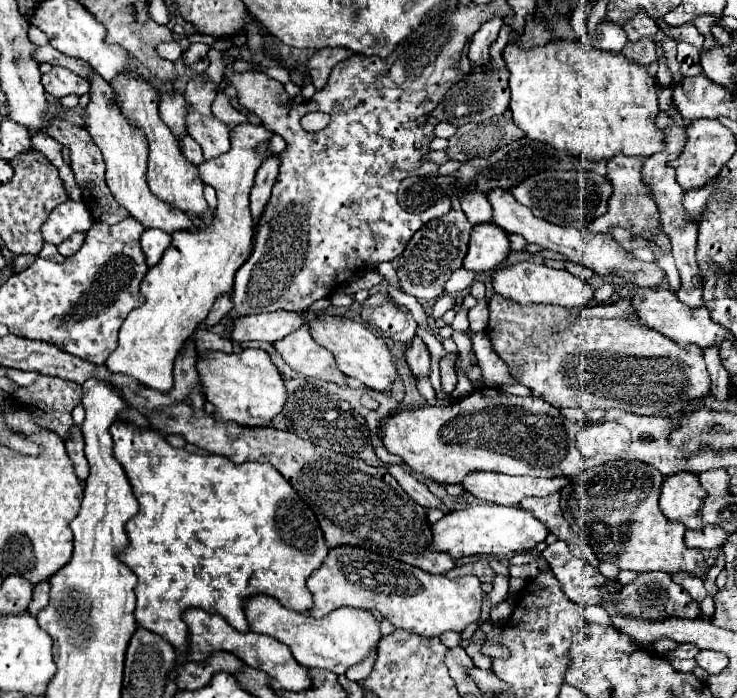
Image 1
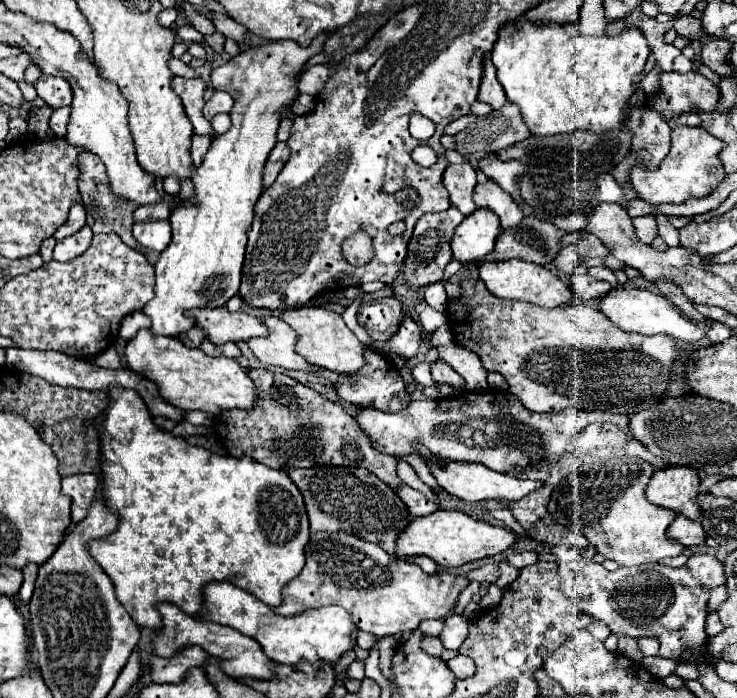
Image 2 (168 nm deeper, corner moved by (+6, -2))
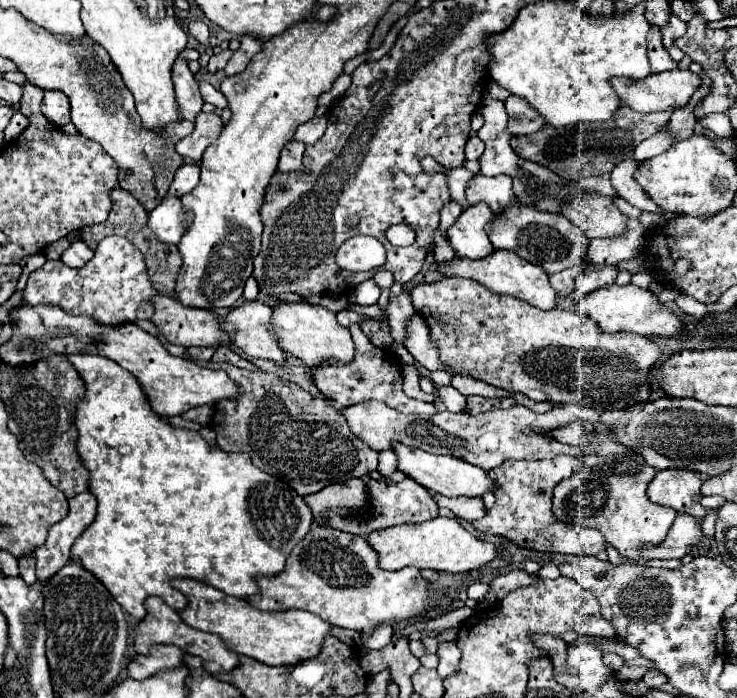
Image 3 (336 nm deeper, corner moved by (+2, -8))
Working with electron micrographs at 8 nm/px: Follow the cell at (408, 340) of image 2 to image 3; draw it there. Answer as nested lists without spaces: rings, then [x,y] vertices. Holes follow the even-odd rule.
[[[401,292],[395,298],[389,298],[387,302],[387,320],[391,326],[391,336],[397,342],[403,342],[405,338],[405,322],[413,316],[413,304],[411,304],[411,296]]]

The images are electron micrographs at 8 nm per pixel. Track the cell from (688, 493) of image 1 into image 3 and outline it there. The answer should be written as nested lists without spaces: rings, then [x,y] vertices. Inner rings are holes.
[[[687,468],[659,470],[647,488],[647,498],[655,504],[671,506],[681,514],[703,518],[709,508],[701,506],[701,484],[701,474]]]

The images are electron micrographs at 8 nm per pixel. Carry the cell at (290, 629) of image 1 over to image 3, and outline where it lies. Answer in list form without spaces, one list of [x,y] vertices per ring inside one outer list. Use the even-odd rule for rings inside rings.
[[[173,578],[171,586],[181,590],[187,598],[187,606],[179,612],[181,620],[201,632],[217,634],[225,646],[233,652],[249,656],[257,662],[269,666],[289,666],[317,656],[325,636],[329,636],[331,624],[325,624],[319,616],[313,616],[305,610],[287,610],[287,612],[261,612],[253,608],[247,600],[233,598],[205,582],[191,578]]]

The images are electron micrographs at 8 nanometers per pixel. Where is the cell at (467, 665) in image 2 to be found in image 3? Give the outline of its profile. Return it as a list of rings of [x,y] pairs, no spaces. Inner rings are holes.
[[[441,642],[437,648],[437,656],[439,656],[437,672],[443,678],[443,676],[449,676],[457,670],[457,664],[461,660],[461,650],[457,648],[455,642]]]

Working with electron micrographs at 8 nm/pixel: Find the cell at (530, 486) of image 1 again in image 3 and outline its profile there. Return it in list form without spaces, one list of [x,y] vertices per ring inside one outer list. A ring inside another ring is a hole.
[[[393,442],[391,446],[393,446],[393,452],[397,454],[399,472],[413,478],[415,482],[425,486],[427,490],[433,490],[433,492],[443,494],[447,498],[457,498],[457,496],[469,496],[471,498],[471,496],[483,496],[485,492],[495,490],[495,482],[489,480],[489,474],[483,468],[475,468],[473,464],[469,464],[461,458],[429,454],[421,448],[411,448],[411,446],[405,446],[399,442]]]

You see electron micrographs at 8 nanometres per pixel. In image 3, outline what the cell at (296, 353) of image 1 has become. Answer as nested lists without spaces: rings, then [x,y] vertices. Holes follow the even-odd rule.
[[[245,300],[235,306],[223,320],[225,332],[231,334],[233,342],[253,358],[265,358],[273,362],[285,362],[283,350],[279,348],[273,334],[267,330],[271,320],[271,306],[263,300]]]

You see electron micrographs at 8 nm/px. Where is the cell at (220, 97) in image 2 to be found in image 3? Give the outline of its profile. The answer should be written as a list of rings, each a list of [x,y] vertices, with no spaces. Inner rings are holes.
[[[201,112],[195,118],[195,130],[177,142],[177,152],[181,156],[189,156],[193,160],[199,160],[205,152],[205,148],[219,136],[223,128],[223,122],[217,114],[205,114]]]

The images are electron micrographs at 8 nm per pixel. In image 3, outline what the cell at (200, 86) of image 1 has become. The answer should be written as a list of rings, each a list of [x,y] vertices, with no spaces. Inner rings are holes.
[[[181,56],[175,60],[171,74],[173,74],[175,102],[179,106],[179,116],[193,122],[195,116],[201,112],[201,106],[203,106],[199,84],[187,66],[187,60],[183,60]]]

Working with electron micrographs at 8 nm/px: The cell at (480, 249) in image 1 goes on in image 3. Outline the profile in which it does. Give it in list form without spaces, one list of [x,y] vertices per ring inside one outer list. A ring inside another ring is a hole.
[[[479,202],[461,212],[457,222],[447,230],[455,254],[461,258],[485,258],[493,252],[485,226],[493,220],[493,212],[487,204]]]

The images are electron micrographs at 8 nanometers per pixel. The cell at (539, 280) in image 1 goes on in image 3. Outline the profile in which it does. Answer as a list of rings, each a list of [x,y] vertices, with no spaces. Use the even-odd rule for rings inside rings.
[[[493,250],[491,256],[485,256],[481,260],[469,260],[469,258],[459,258],[455,256],[453,260],[449,260],[445,266],[439,264],[437,268],[439,274],[443,276],[459,276],[459,278],[473,278],[477,282],[481,282],[483,286],[487,286],[491,292],[497,294],[509,294],[515,296],[523,302],[529,302],[531,306],[537,306],[539,310],[551,310],[557,304],[557,294],[549,284],[549,276],[543,272],[543,268],[519,258],[515,252],[511,250]]]

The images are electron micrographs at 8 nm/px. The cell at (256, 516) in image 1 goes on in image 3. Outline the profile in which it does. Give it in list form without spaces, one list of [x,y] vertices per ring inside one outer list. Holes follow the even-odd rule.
[[[79,354],[67,356],[67,358],[69,358],[69,362],[75,364],[77,372],[81,374],[81,378],[85,382],[85,398],[77,402],[77,412],[75,412],[75,426],[79,430],[77,452],[79,452],[83,466],[89,470],[89,492],[97,498],[97,516],[85,528],[85,532],[75,540],[75,544],[71,548],[71,560],[81,562],[81,566],[87,572],[91,572],[111,592],[111,596],[121,604],[121,608],[125,612],[129,612],[131,616],[135,616],[137,620],[143,620],[147,614],[143,608],[143,600],[147,596],[159,596],[167,606],[171,606],[175,610],[181,610],[187,604],[187,598],[179,590],[173,590],[173,586],[169,584],[171,578],[193,578],[193,580],[205,582],[205,584],[209,584],[229,596],[235,596],[235,598],[245,598],[245,596],[257,594],[259,588],[257,588],[255,576],[275,576],[277,572],[281,572],[285,568],[289,550],[293,550],[293,546],[311,528],[313,514],[311,514],[309,506],[303,502],[303,498],[297,492],[293,492],[293,488],[289,488],[285,482],[281,482],[281,480],[261,472],[257,466],[253,466],[249,456],[231,454],[231,452],[223,452],[217,446],[209,446],[201,438],[199,432],[193,432],[187,428],[175,428],[165,418],[157,416],[153,410],[149,410],[149,404],[147,404],[141,388],[137,386],[137,380],[133,378],[133,374],[129,374],[125,368],[121,368],[113,360],[109,360],[105,356],[79,356]]]

